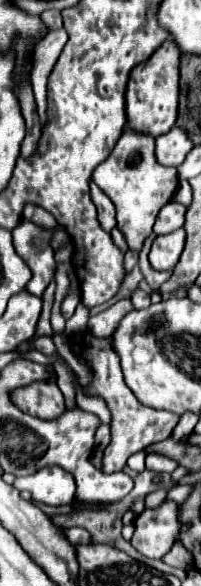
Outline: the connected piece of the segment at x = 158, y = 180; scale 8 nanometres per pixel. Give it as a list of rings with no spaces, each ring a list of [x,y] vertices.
[[[126,128],[112,154],[94,170],[94,182],[108,194],[108,198],[112,198],[118,228],[124,232],[128,246],[140,250],[144,240],[152,234],[158,210],[168,204],[178,190],[178,172],[176,168],[158,164],[154,156],[154,136]]]

